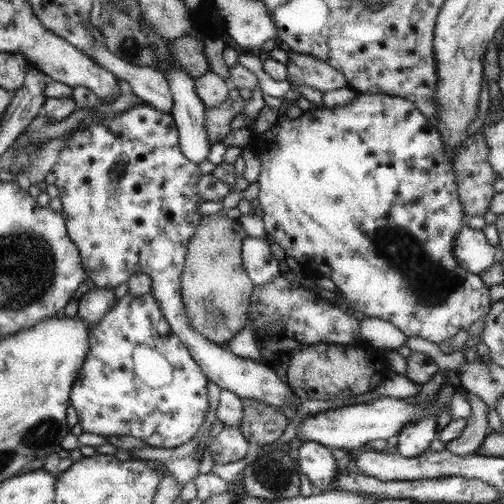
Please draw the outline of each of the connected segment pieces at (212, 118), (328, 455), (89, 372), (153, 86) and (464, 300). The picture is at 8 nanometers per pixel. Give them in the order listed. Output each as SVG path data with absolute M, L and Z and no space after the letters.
M230 87L228 99L223 104L206 110L204 126L207 126L207 140L212 145L222 143L233 132L232 121L242 113L245 105L238 90Z
M303 441L297 460L300 470L308 476L316 491L332 490L332 482L340 474L331 450L314 441Z
M152 291L133 297L126 294L102 320L88 330L90 348L76 382L70 404L75 408L82 432L92 432L114 440L116 436L142 438L154 448L178 448L192 440L204 424L210 402L202 369L192 359L188 347L172 332Z
M96 39L89 56L101 68L126 85L126 90L138 96L147 105L162 113L171 113L172 94L165 74L154 66L134 66L112 54L106 45Z
M358 93L357 98L344 107L336 106L334 109L323 108L322 111L304 112L295 120L290 120L283 114L273 126L270 136L254 139L251 146L261 162L261 171L257 180L260 184L257 201L264 213L265 232L274 242L278 242L282 246L293 265L297 269L311 272L314 275L330 278L342 292L341 304L350 312L363 312L364 316L375 316L382 318L382 320L389 320L408 338L421 336L430 342L438 343L452 340L459 330L468 330L472 322L488 316L492 299L490 290L480 275L469 273L456 261L454 238L467 218L463 205L458 199L458 185L456 185L453 161L448 160L445 156L441 134L438 133L434 125L422 115L422 112L412 102L406 99L396 96Z

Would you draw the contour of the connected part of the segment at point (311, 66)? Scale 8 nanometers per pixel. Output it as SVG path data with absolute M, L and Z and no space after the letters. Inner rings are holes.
M288 52L288 79L293 86L308 85L320 90L323 94L328 91L348 87L345 77L330 64L300 52Z

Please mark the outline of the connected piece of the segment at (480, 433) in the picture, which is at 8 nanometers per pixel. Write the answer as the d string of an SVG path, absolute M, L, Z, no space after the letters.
M469 392L467 398L470 403L471 414L467 418L466 427L457 439L446 443L445 448L460 457L476 454L476 450L481 448L483 440L490 433L487 418L489 407L473 392Z

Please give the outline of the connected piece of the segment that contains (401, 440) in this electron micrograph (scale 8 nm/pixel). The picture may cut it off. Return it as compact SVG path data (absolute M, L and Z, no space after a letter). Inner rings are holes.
M432 415L416 419L408 423L398 433L398 444L395 446L400 455L408 458L416 457L429 450L432 441L437 438L438 427Z

